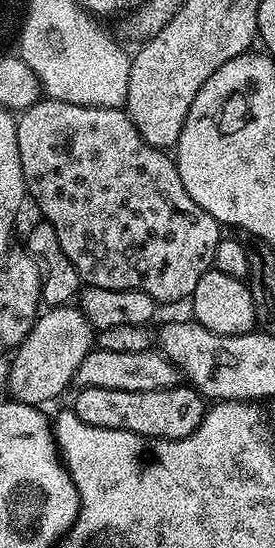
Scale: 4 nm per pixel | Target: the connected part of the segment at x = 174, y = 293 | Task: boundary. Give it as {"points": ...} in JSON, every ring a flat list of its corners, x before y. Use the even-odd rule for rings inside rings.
{"points":[[42,98,36,104,26,108,16,117,17,137,19,138,19,162,23,166,23,178,27,185,28,195,37,203,40,215,51,226,55,226,55,234,59,234,59,246,63,246,63,254,71,258,71,266,80,274,82,281,88,287,102,288,103,290,139,290,143,294,151,294,151,298,158,305,173,304,176,300,188,301,193,295,195,286,199,286,199,278,213,268,215,246,223,238,222,225,217,223,215,217,207,214,203,206,199,206,187,194,183,186,183,178,179,178,179,170,174,157,168,151,156,148,147,143,135,130,128,112,120,108,88,108,75,106,71,102,59,102]]}

